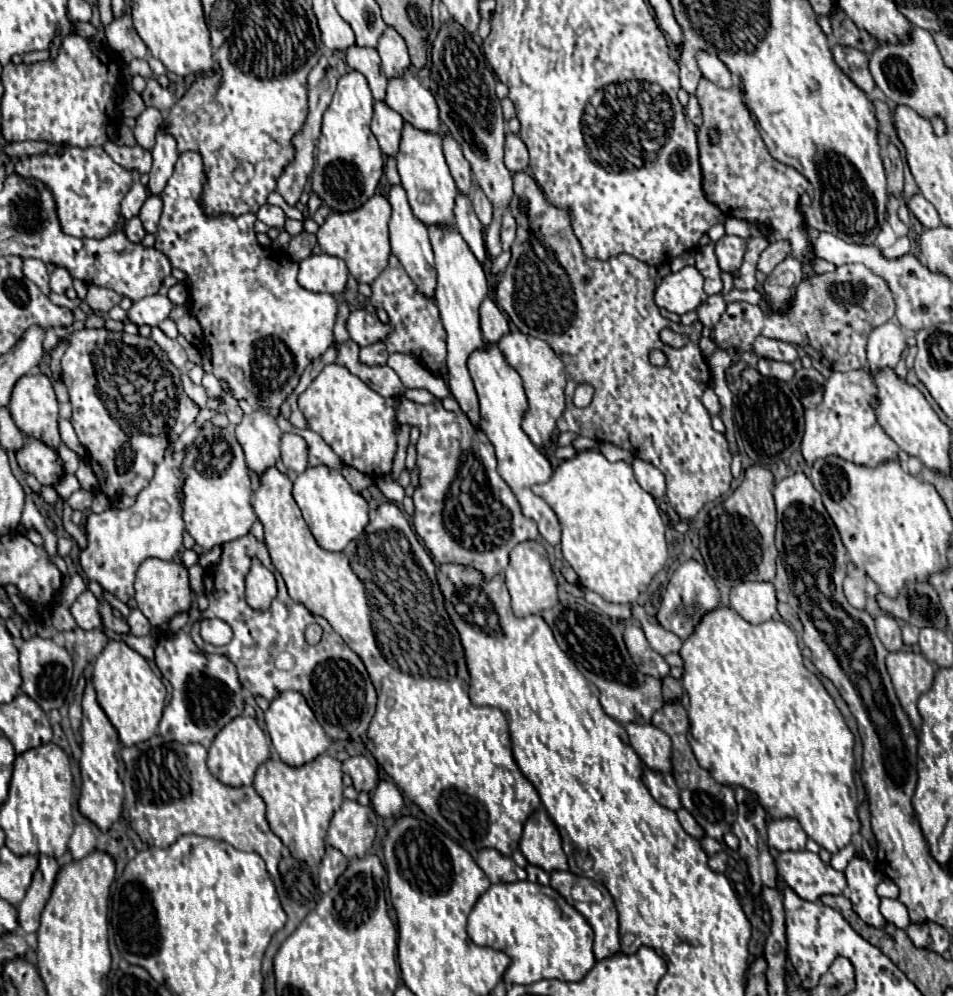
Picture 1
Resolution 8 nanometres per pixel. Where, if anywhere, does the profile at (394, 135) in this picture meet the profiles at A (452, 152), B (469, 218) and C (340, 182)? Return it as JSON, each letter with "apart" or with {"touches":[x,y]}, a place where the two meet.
{"A":"apart","B":"apart","C":{"touches":[374,134]}}

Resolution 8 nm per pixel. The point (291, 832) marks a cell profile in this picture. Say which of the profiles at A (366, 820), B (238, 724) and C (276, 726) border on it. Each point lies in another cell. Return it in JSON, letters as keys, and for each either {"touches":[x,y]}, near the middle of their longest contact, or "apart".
{"A":{"touches":[330,821]},"B":{"touches":[257,767]},"C":{"touches":[300,764]}}

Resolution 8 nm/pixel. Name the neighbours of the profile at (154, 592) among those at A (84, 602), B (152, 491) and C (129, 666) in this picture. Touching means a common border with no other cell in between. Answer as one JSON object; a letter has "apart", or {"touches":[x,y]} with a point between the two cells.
{"A":"apart","B":{"touches":[142,562]},"C":"apart"}

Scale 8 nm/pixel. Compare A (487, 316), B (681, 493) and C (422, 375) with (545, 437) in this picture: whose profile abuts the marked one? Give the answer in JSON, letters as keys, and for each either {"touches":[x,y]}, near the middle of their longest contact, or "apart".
{"A":{"touches":[502,337]},"B":{"touches":[562,363]},"C":"apart"}

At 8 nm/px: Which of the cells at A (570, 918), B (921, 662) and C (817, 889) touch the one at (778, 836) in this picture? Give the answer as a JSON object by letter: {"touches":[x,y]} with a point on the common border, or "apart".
{"A":"apart","B":"apart","C":{"touches":[792,850]}}

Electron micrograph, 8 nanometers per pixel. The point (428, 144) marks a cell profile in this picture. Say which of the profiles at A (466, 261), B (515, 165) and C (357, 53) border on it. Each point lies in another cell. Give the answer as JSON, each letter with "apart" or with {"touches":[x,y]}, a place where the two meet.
{"A":{"touches":[441,226]},"B":"apart","C":"apart"}

